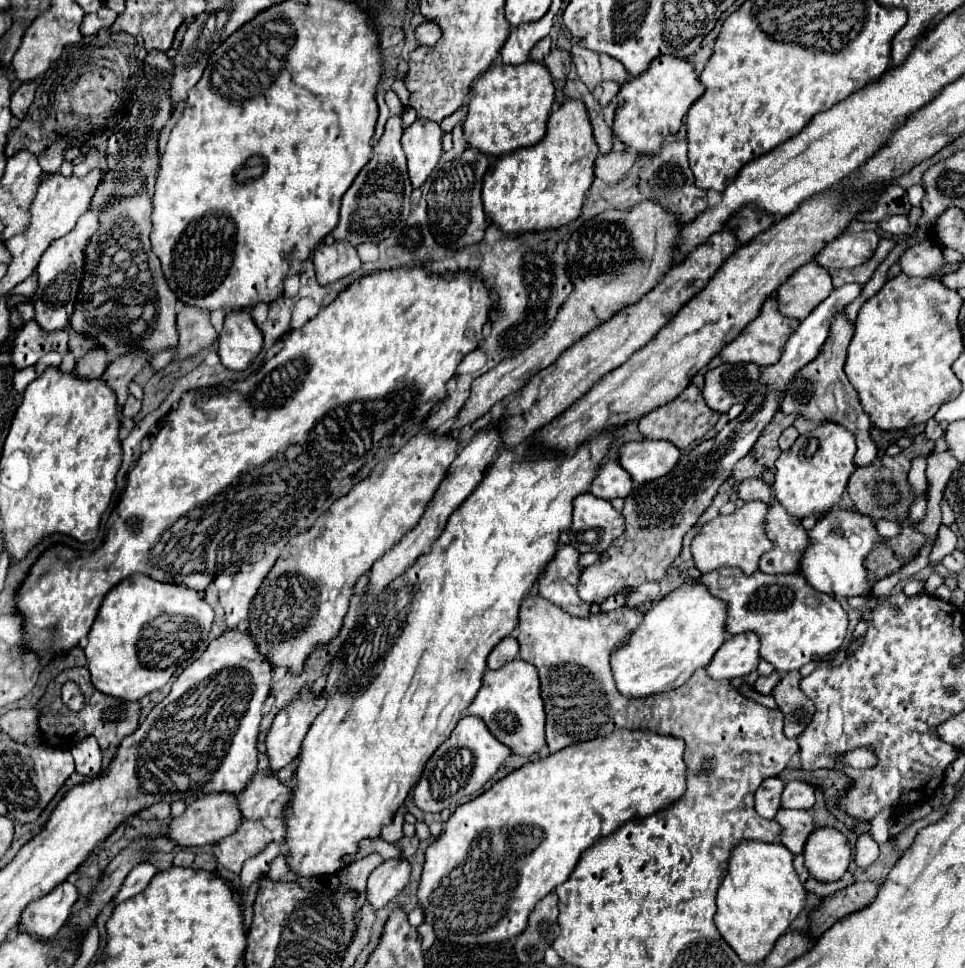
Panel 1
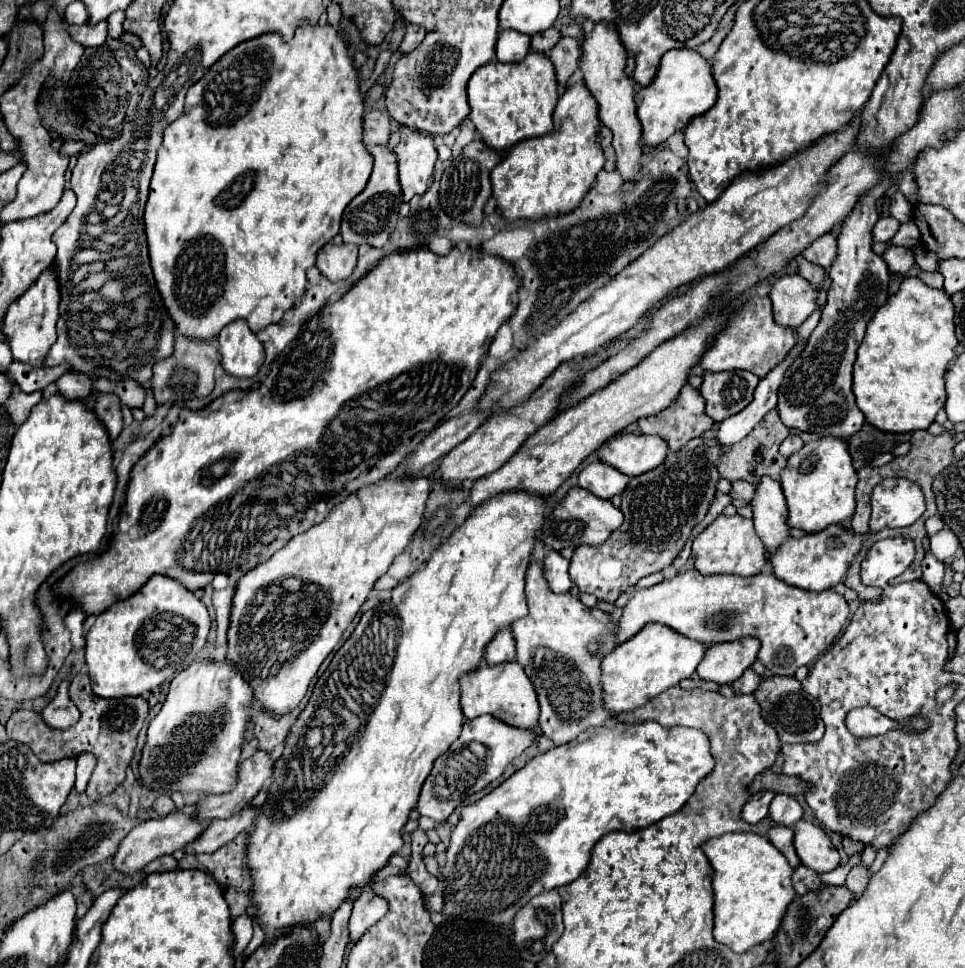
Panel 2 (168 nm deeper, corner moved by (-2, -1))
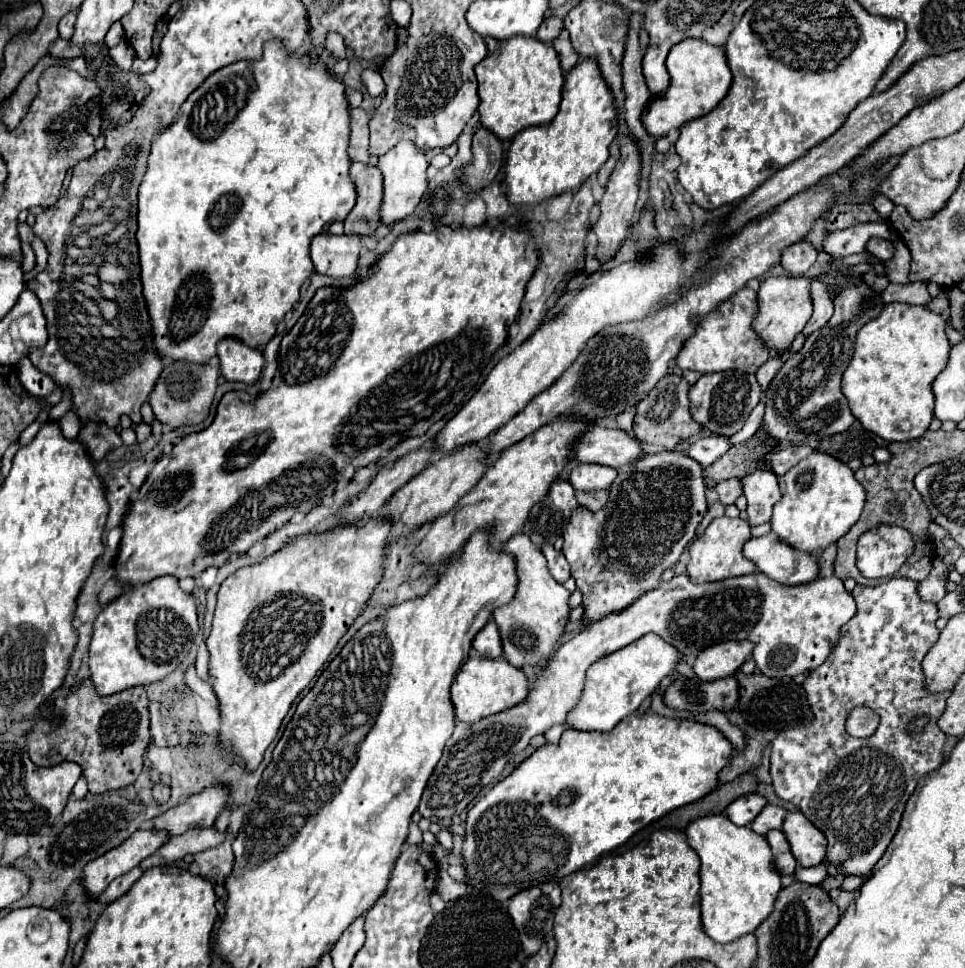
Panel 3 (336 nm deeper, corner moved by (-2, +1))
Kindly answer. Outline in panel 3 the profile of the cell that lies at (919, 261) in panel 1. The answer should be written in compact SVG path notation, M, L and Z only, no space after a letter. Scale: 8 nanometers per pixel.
M870 238L870 242L866 244L866 250L882 262L890 260L892 254L894 254L894 246L888 240L882 240L882 238Z

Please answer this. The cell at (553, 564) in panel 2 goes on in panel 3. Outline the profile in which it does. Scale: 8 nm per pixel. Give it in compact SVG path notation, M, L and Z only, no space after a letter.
M542 546L542 554L544 554L546 560L548 560L550 574L552 574L558 582L564 582L564 580L570 578L570 564L566 562L566 558L564 558L562 552L556 552L554 546Z

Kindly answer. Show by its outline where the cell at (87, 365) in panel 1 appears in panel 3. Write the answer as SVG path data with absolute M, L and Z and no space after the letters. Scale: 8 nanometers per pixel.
M64 392L62 402L60 402L60 404L56 404L54 408L50 408L50 412L48 412L48 422L50 422L50 420L58 422L58 420L60 420L68 410L70 410L70 404L72 404L72 402L70 402L70 396Z

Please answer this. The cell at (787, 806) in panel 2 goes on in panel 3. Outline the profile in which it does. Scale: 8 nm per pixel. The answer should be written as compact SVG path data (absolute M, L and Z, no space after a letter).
M768 804L768 806L754 818L754 822L750 824L750 828L752 828L756 834L766 836L770 830L780 830L780 828L782 828L784 816L786 816L786 810L784 810L784 808Z

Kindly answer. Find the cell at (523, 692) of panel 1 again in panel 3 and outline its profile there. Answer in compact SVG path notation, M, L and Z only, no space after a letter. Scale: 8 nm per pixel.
M470 656L468 662L460 668L458 676L450 686L450 700L454 702L456 720L474 724L490 714L506 710L518 702L522 702L528 694L530 686L520 668L514 668L504 658L482 658Z

